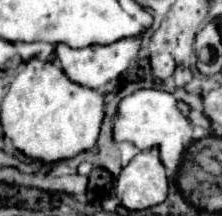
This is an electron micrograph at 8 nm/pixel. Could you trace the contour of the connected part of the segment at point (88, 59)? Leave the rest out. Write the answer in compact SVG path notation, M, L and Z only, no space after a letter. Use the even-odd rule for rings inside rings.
M128 38L128 40L118 40L114 44L108 44L108 46L88 46L88 48L78 48L78 50L66 44L58 44L56 56L62 64L62 70L72 82L86 88L98 88L110 80L118 80L132 66L132 62L136 62L138 50L140 50L140 40Z

